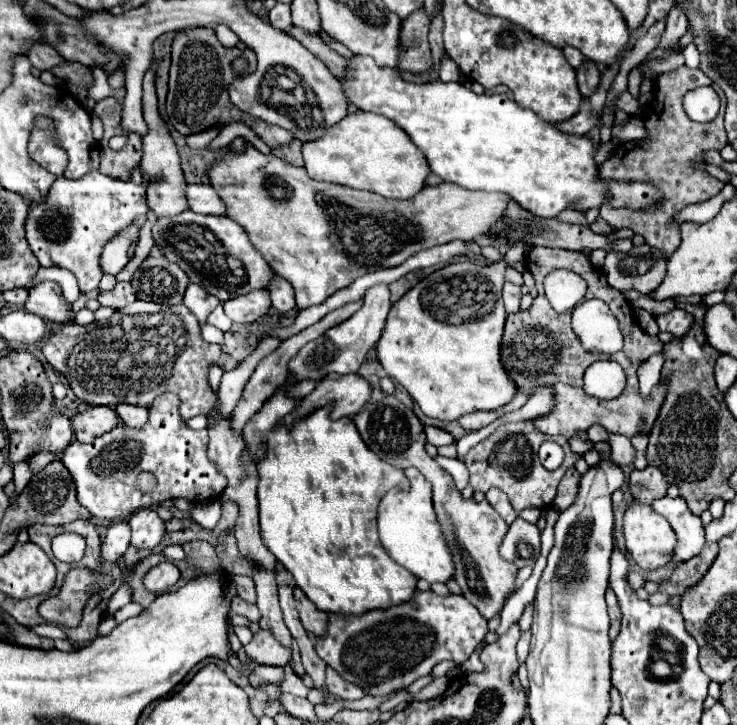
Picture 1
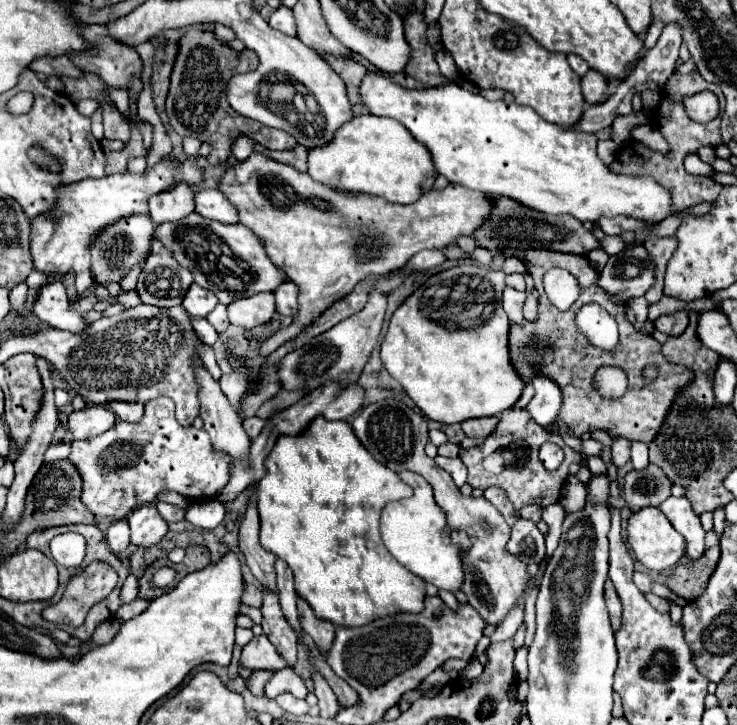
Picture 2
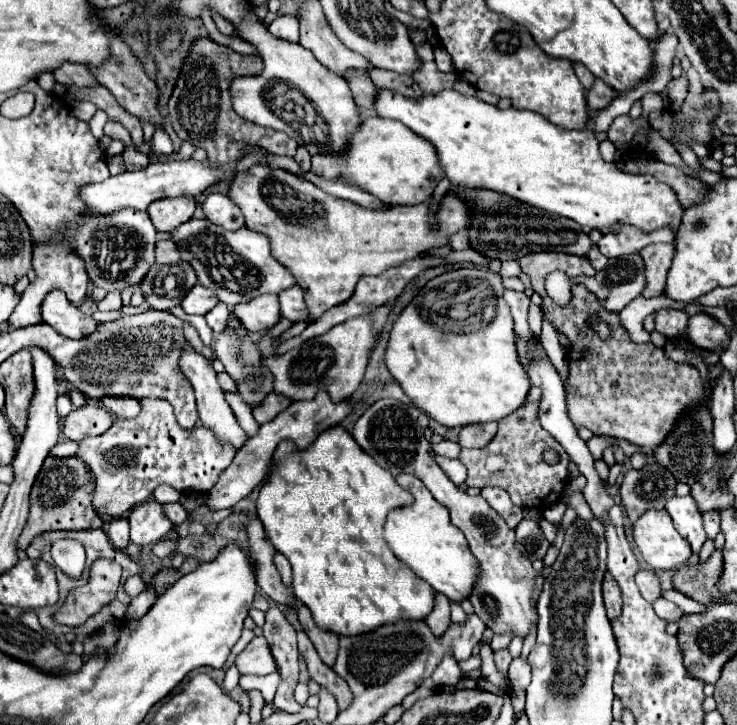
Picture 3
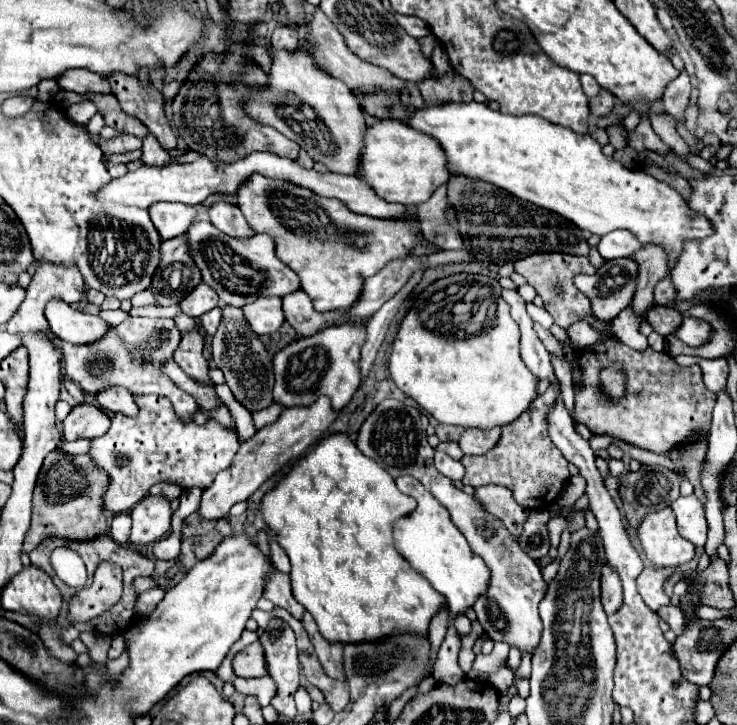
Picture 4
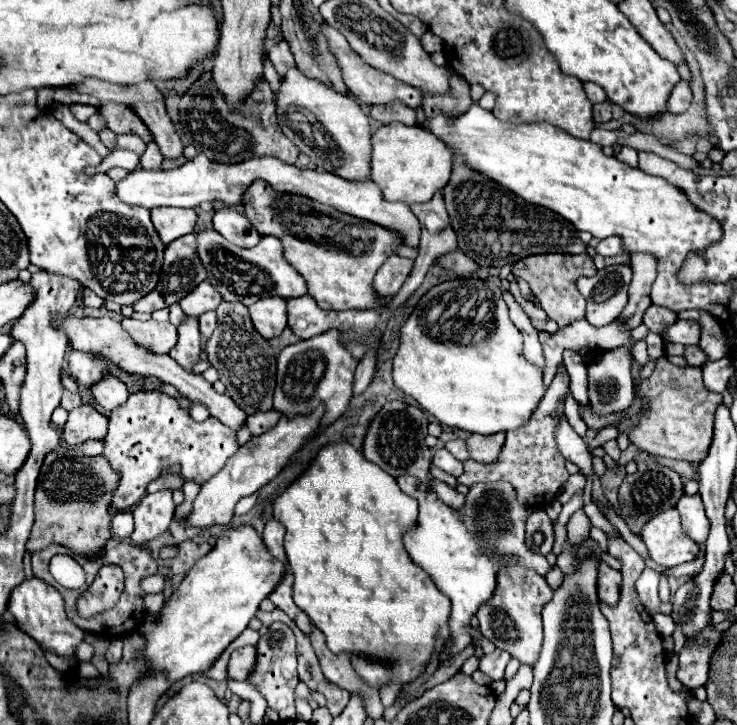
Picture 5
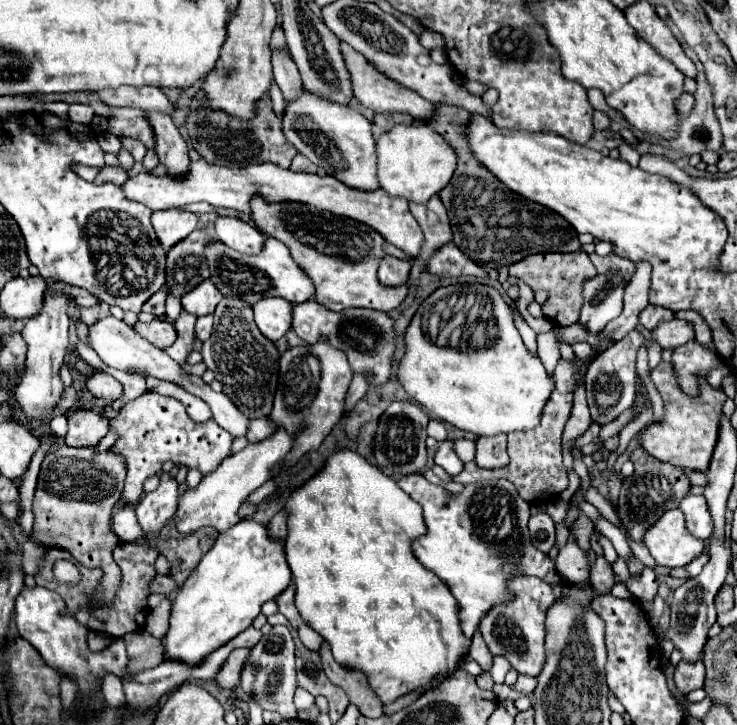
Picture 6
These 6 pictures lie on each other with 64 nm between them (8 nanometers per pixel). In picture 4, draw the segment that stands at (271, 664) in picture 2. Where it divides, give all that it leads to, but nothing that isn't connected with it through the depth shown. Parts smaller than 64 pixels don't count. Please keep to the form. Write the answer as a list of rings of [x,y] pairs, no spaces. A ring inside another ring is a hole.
[[[254,642],[238,652],[232,660],[232,670],[240,678],[264,676],[264,650],[260,648],[260,642]]]

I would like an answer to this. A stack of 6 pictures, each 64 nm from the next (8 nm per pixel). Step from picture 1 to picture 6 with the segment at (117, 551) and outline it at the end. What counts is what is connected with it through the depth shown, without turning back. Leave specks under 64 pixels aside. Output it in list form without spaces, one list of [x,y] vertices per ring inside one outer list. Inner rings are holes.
[[[124,506],[118,508],[112,516],[112,530],[120,538],[120,542],[138,542],[144,538],[144,532],[136,520],[134,508]]]

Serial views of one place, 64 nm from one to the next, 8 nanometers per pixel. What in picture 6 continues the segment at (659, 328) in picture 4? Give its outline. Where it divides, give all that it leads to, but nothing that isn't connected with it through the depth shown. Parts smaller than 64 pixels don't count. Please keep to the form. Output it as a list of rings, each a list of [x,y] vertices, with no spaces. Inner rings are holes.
[[[648,304],[642,312],[640,312],[640,324],[644,328],[656,328],[656,324],[660,322],[666,322],[666,320],[672,320],[674,318],[674,312],[668,310],[668,308],[660,308],[660,306],[654,306],[654,304]]]

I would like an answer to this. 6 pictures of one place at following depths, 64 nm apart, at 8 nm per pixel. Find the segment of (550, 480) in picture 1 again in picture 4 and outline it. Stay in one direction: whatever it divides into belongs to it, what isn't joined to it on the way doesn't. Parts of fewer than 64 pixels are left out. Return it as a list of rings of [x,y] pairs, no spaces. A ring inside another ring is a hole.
[[[548,388],[542,396],[538,396],[528,412],[516,420],[516,424],[508,424],[502,428],[500,444],[488,452],[488,456],[464,456],[462,464],[466,468],[466,474],[462,478],[462,484],[470,484],[474,488],[484,484],[502,484],[508,486],[516,498],[516,502],[528,510],[538,508],[550,508],[568,480],[568,462],[564,456],[560,456],[560,450],[552,444],[548,436],[548,412],[550,406],[558,400],[556,388]]]

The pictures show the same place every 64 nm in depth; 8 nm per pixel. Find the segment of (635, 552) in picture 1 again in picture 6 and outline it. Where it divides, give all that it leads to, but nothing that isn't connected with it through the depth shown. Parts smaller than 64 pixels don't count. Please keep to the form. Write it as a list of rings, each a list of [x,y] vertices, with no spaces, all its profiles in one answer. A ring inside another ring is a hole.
[[[668,510],[644,536],[644,544],[648,546],[652,558],[656,560],[658,566],[666,566],[666,568],[684,568],[686,564],[690,564],[694,558],[698,558],[704,552],[704,540],[694,538],[688,530],[686,530],[686,522],[684,522],[684,514],[682,510]]]

